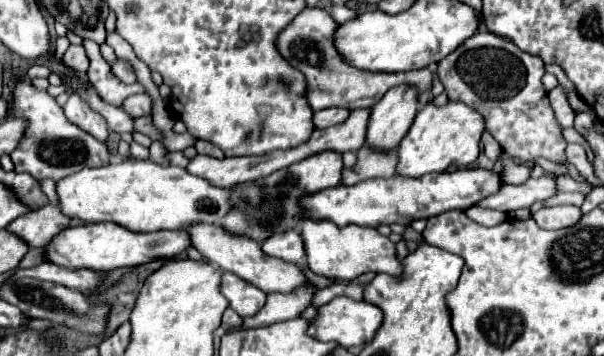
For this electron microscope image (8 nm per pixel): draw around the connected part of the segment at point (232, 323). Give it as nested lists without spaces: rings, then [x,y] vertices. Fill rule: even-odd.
[[[227,308],[225,314],[223,314],[223,324],[221,326],[225,330],[241,330],[241,324],[243,324],[243,318],[237,316],[237,312],[233,312],[231,308]]]

